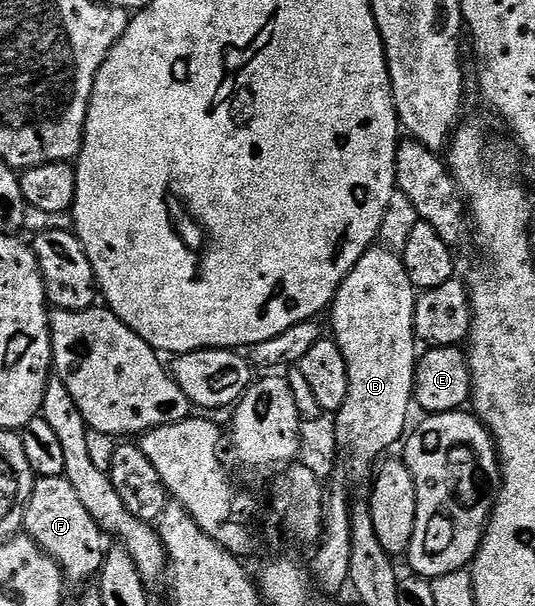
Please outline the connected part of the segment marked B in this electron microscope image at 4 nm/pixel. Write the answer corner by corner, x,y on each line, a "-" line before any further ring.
371,247
342,280
329,310
330,321
334,324
332,337
338,342
348,367
348,399
344,399
344,407
338,409
335,431
341,460
346,460
346,469
358,485
365,486
371,480
376,462
386,455
381,453
388,452
398,440
399,444
408,433
406,420
410,417
414,399
414,366
420,356
420,345
414,336
417,302
418,293
412,279
408,279
401,256
389,247

